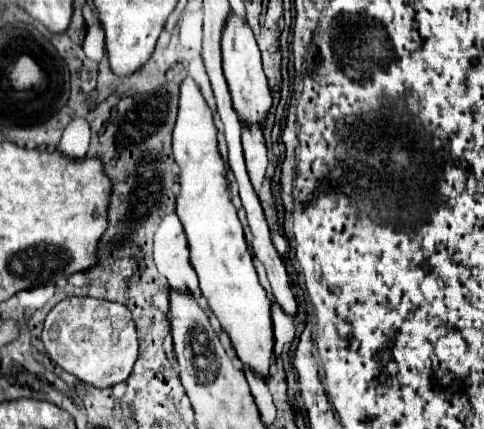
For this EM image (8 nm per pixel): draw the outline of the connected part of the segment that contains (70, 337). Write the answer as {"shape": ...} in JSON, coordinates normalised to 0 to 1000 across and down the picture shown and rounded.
{"shape":[[[140,692],[112,711],[91,748],[87,800],[132,865],[194,902],[231,902],[269,879],[285,837],[285,776],[273,730],[244,702]]]}

